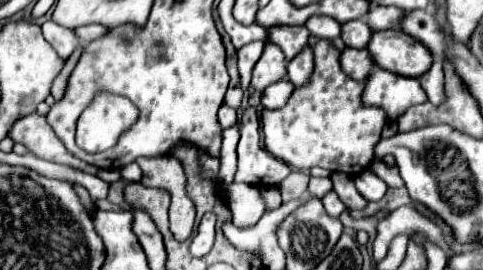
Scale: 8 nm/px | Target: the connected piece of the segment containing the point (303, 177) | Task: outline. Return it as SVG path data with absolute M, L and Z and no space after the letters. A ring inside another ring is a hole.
M292 170L292 174L286 178L286 182L280 184L282 202L296 200L296 198L300 198L302 194L306 194L308 180L310 180L310 176L308 176L306 172L302 172L302 170Z

